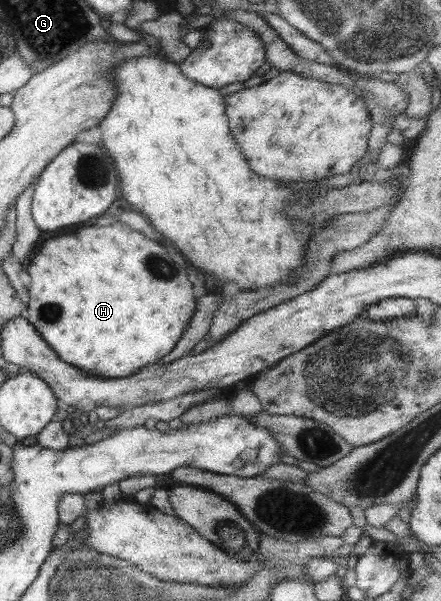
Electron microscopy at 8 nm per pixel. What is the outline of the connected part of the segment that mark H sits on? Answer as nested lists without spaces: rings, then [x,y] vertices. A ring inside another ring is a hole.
[[[114,222],[110,226],[102,226],[102,228],[80,228],[74,234],[66,234],[60,238],[52,238],[46,240],[38,254],[30,260],[30,308],[28,308],[28,319],[26,319],[36,330],[44,342],[58,355],[60,360],[67,362],[69,365],[82,369],[85,373],[96,375],[102,378],[124,378],[138,373],[142,367],[156,363],[159,358],[168,354],[176,342],[180,340],[182,333],[187,329],[190,319],[193,317],[196,308],[196,299],[192,295],[192,286],[186,278],[186,260],[172,248],[172,246],[160,246],[148,238],[144,238],[140,232],[130,230],[128,226]]]

